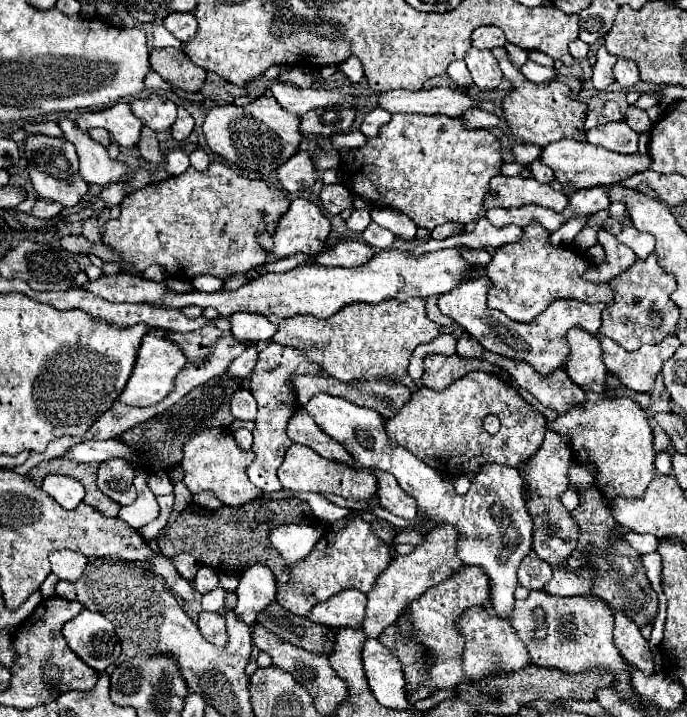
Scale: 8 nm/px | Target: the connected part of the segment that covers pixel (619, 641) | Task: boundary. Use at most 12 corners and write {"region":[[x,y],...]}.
{"region":[[616,614],[614,644],[630,666],[654,674],[650,644],[626,614]]}

